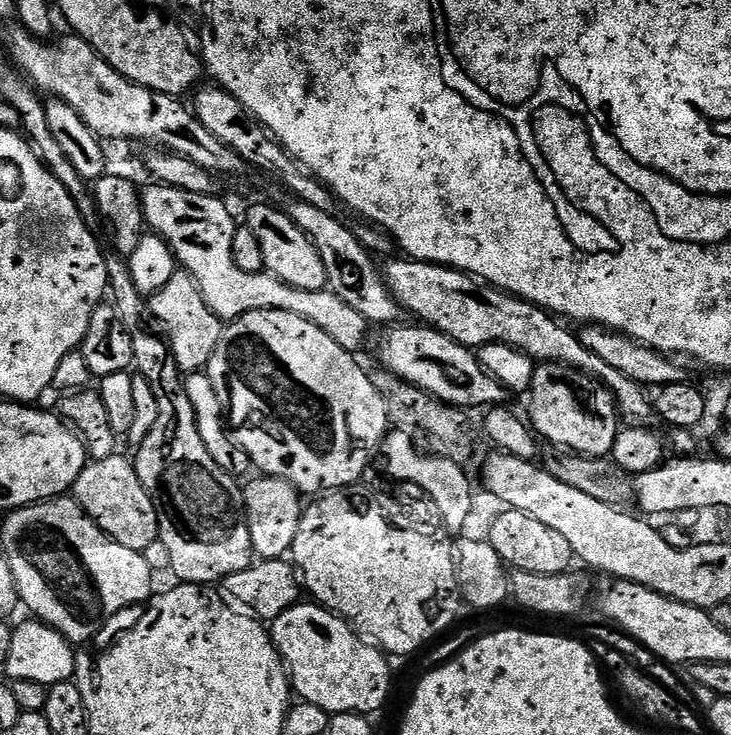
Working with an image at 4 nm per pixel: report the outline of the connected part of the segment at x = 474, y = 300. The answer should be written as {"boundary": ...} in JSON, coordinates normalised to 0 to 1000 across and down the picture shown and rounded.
{"boundary":[[[547,351],[536,354],[524,366],[531,393],[542,403],[554,420],[566,424],[584,445],[614,457],[633,473],[655,476],[666,468],[696,468],[711,479],[721,480],[729,491],[751,495],[780,495],[806,512],[815,513],[837,532],[850,567],[860,566],[865,574],[886,574],[893,570],[895,550],[885,539],[882,524],[856,514],[840,498],[829,498],[818,482],[802,476],[787,450],[776,446],[756,426],[726,414],[724,408],[684,396],[648,376],[616,365],[611,359],[585,359],[581,354]]]}

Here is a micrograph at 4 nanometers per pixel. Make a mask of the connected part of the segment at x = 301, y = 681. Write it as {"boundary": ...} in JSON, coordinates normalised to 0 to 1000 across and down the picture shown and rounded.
{"boundary":[[[406,819],[369,849],[372,872],[397,916],[404,946],[406,941],[415,956],[440,961],[451,971],[517,967],[536,941],[532,894],[450,827],[416,820]]]}

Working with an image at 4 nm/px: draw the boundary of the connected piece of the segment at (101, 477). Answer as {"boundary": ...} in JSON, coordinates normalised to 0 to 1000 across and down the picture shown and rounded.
{"boundary":[[[168,618],[122,629],[104,652],[101,679],[146,729],[167,743],[178,743],[178,748],[197,752],[205,737],[219,733],[216,688],[200,661],[194,661],[185,630]]]}

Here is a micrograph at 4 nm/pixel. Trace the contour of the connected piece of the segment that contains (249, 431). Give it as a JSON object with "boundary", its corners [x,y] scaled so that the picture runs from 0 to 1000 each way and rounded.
{"boundary":[[[347,422],[335,430],[327,430],[320,438],[313,439],[309,446],[311,456],[319,457],[323,464],[317,468],[317,507],[312,512],[312,533],[317,537],[317,571],[315,574],[323,580],[320,582],[320,599],[345,623],[346,629],[357,637],[361,648],[378,648],[383,653],[395,653],[405,663],[405,668],[421,678],[432,678],[439,672],[447,672],[461,667],[479,664],[494,657],[498,641],[503,637],[503,630],[518,616],[520,607],[525,601],[525,595],[534,586],[534,567],[531,563],[531,550],[523,541],[523,536],[506,520],[499,497],[492,497],[487,491],[488,486],[473,478],[451,454],[446,454],[430,438],[413,433],[408,427],[397,427],[391,422]]]}

